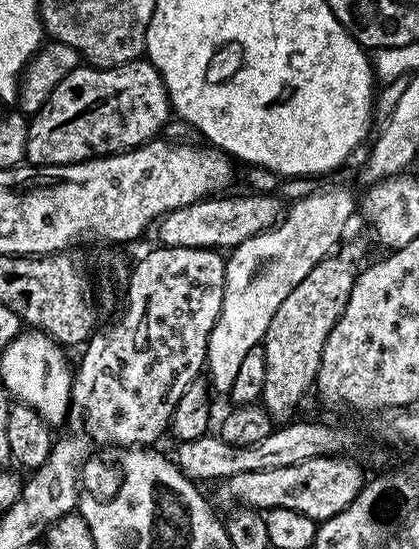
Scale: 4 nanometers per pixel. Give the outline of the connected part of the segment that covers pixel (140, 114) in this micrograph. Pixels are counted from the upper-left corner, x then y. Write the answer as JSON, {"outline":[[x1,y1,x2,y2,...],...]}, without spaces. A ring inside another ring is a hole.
{"outline":[[147,60,110,68,81,64,54,87,42,110,44,119,37,126,35,123,31,141,50,141,60,122,64,122,69,140,76,142,75,157,80,160,103,156,109,151,135,150,153,141,159,135,156,133,170,122,164,81],[104,142,108,142,108,146]]}

